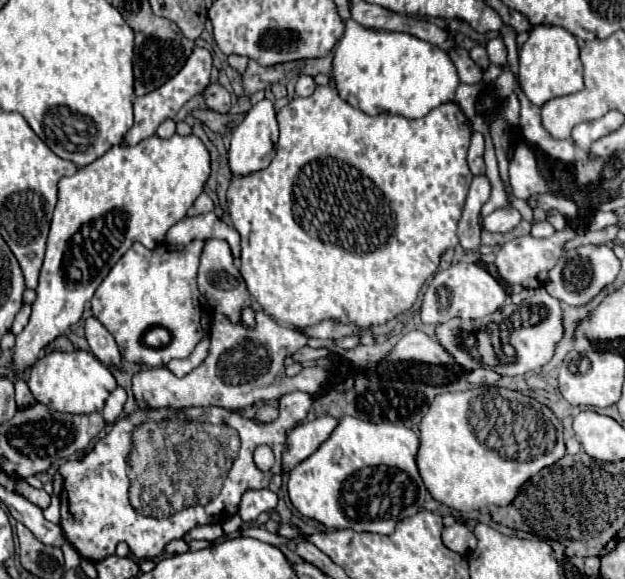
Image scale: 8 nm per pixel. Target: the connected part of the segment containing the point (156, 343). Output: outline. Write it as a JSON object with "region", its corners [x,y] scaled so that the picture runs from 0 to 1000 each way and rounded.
{"region":[[[250,563],[250,566],[240,566],[234,577],[230,577],[230,591],[243,601],[262,601],[272,594],[272,573],[259,563]]]}

